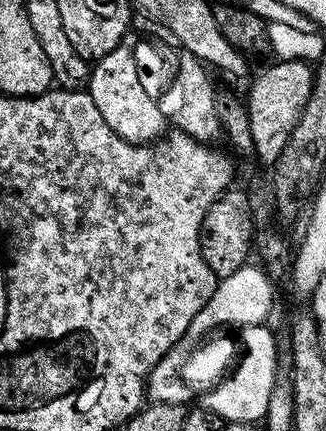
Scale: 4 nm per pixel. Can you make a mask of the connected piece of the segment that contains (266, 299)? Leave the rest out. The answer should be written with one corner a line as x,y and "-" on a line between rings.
247,263
235,273
219,280
218,287
213,291
212,297
205,303
200,313
192,319
192,324
188,325
184,337
155,365
147,376
149,400
151,402
183,405
193,402
192,399
196,393
195,386
180,377
180,373
172,369
172,363
180,361
180,356
191,354
195,347
200,345
208,334
215,332
214,329
218,327
236,325
235,328
241,329
263,324
274,303
272,288
274,288
274,283
268,278
264,269
258,265
254,267
252,263

